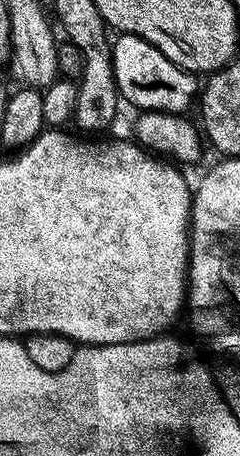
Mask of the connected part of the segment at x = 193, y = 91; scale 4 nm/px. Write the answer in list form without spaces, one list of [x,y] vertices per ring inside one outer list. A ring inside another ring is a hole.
[[[126,33],[118,36],[119,40],[110,44],[112,69],[115,71],[115,81],[118,92],[124,100],[127,99],[140,112],[159,111],[166,113],[186,112],[187,106],[194,104],[197,99],[196,76],[189,71],[182,71],[161,49],[149,45],[136,35]]]

